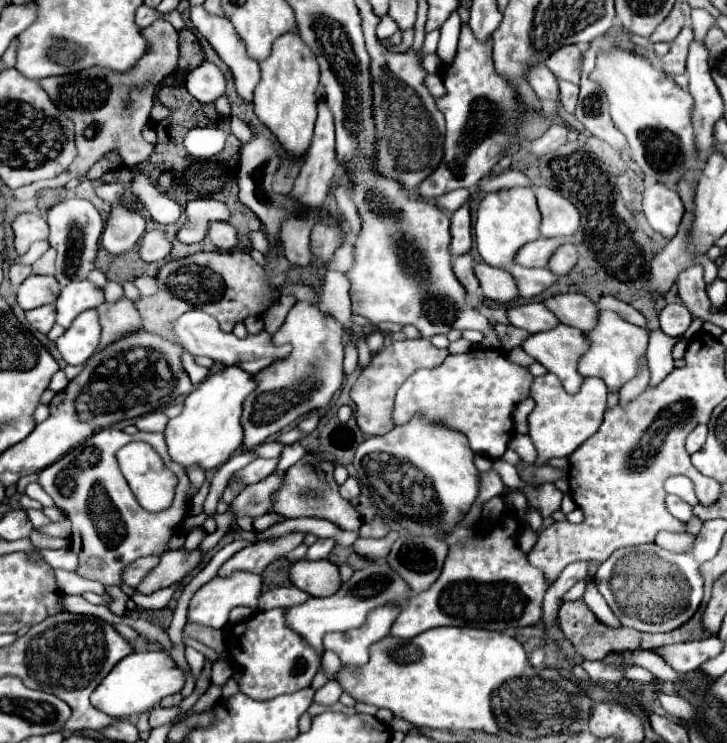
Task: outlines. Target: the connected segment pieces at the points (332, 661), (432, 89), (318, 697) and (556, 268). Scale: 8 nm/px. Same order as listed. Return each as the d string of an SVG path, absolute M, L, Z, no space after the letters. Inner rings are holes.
M326 650L322 655L322 666L326 668L328 676L330 676L330 678L334 678L334 674L336 674L336 672L338 672L338 668L340 668L340 658L336 656L336 652Z
M426 74L426 88L428 88L428 92L430 92L434 98L444 94L442 80L440 80L440 76L436 76L436 74Z
M330 680L328 684L324 684L316 694L314 694L314 704L322 704L322 706L332 706L338 702L342 694L342 688L340 684L336 684L336 680Z
M566 242L562 244L562 248L558 248L558 252L554 252L554 256L550 258L550 264L548 268L554 272L554 274L566 274L570 272L570 268L576 264L578 260L578 252L574 248L572 242Z

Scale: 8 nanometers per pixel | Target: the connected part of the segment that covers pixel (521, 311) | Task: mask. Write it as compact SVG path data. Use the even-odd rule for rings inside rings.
M528 302L522 306L508 308L508 322L516 328L522 328L530 334L550 330L558 324L558 318L542 304L542 302Z

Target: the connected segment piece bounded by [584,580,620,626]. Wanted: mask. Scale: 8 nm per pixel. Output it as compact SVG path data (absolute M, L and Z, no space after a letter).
M590 580L588 582L588 586L586 586L586 594L584 594L584 602L588 604L588 608L604 622L604 624L608 624L608 626L620 626L620 622L618 622L618 618L612 614L612 610L608 608L608 604L606 604L606 600L604 600L604 596L598 592L598 588L596 588L596 584L594 584L594 580Z

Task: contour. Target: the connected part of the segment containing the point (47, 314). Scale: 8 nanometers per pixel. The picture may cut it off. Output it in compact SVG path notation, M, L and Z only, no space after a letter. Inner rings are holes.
M46 304L46 306L40 306L40 308L34 308L34 310L28 310L26 312L26 320L32 328L36 328L38 332L42 334L48 334L50 328L52 328L52 320L56 318L56 308L52 308L52 304Z

